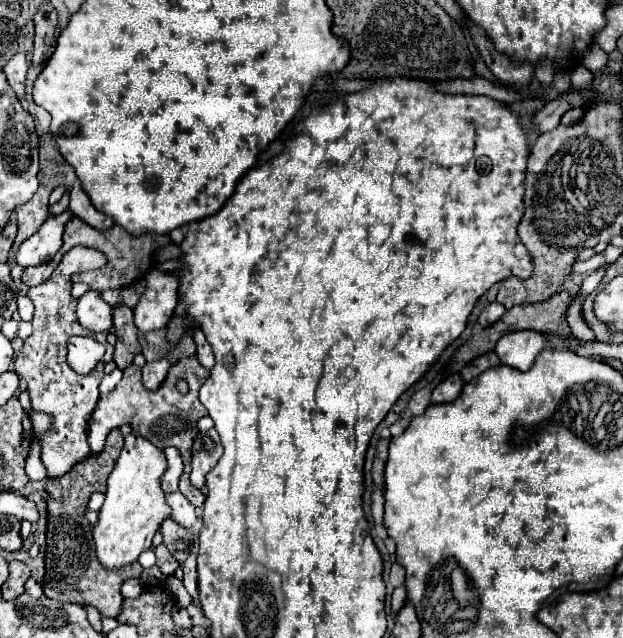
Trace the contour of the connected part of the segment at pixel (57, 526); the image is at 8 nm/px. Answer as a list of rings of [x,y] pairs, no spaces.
[[[114,429],[108,439],[106,439],[106,447],[100,455],[90,455],[88,459],[76,463],[66,475],[58,477],[58,479],[48,479],[46,483],[46,491],[50,495],[48,499],[48,539],[46,539],[46,579],[42,583],[44,587],[44,595],[62,603],[78,603],[78,605],[92,605],[96,607],[104,617],[118,617],[122,611],[122,603],[124,597],[120,593],[120,587],[124,581],[128,579],[140,579],[142,567],[140,565],[128,565],[124,569],[118,569],[116,573],[104,573],[104,569],[100,569],[100,563],[96,561],[94,555],[94,541],[92,541],[92,525],[84,519],[84,509],[88,505],[88,499],[94,491],[106,491],[106,479],[112,473],[120,451],[124,445],[124,437],[120,433],[120,429]]]

